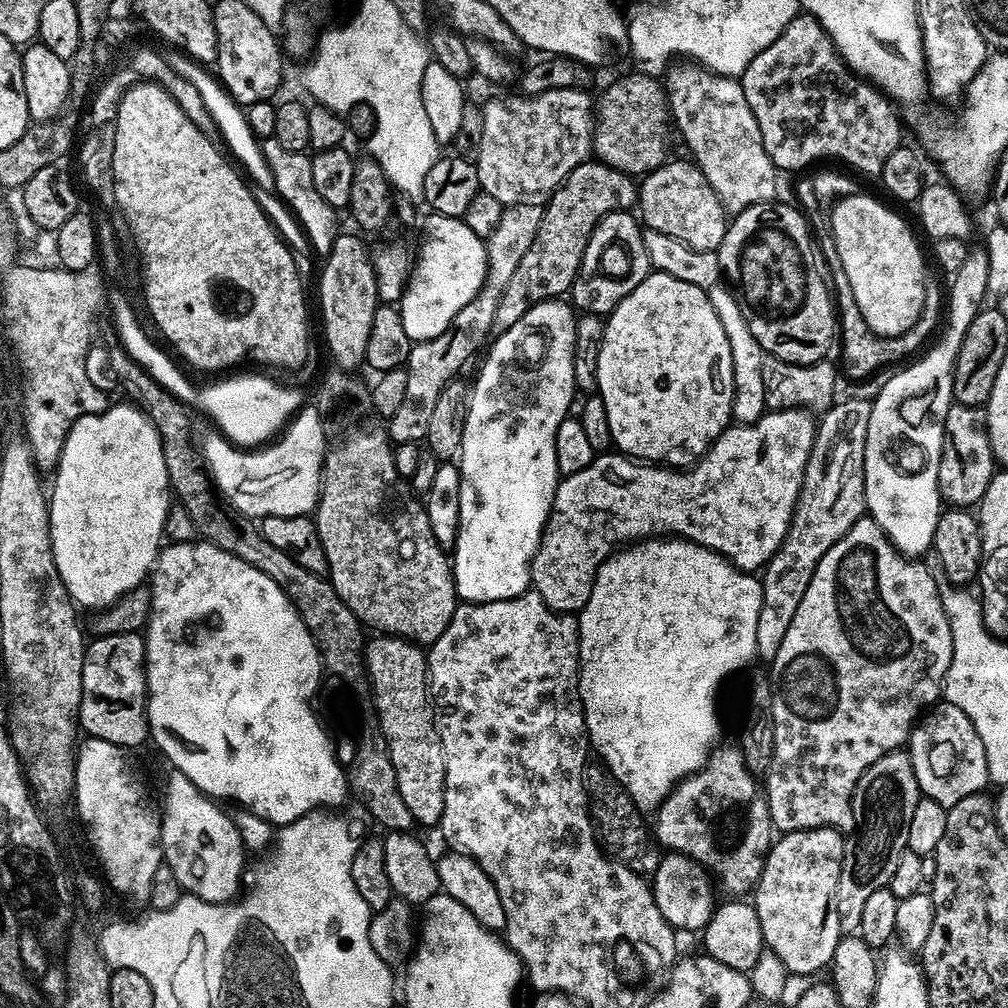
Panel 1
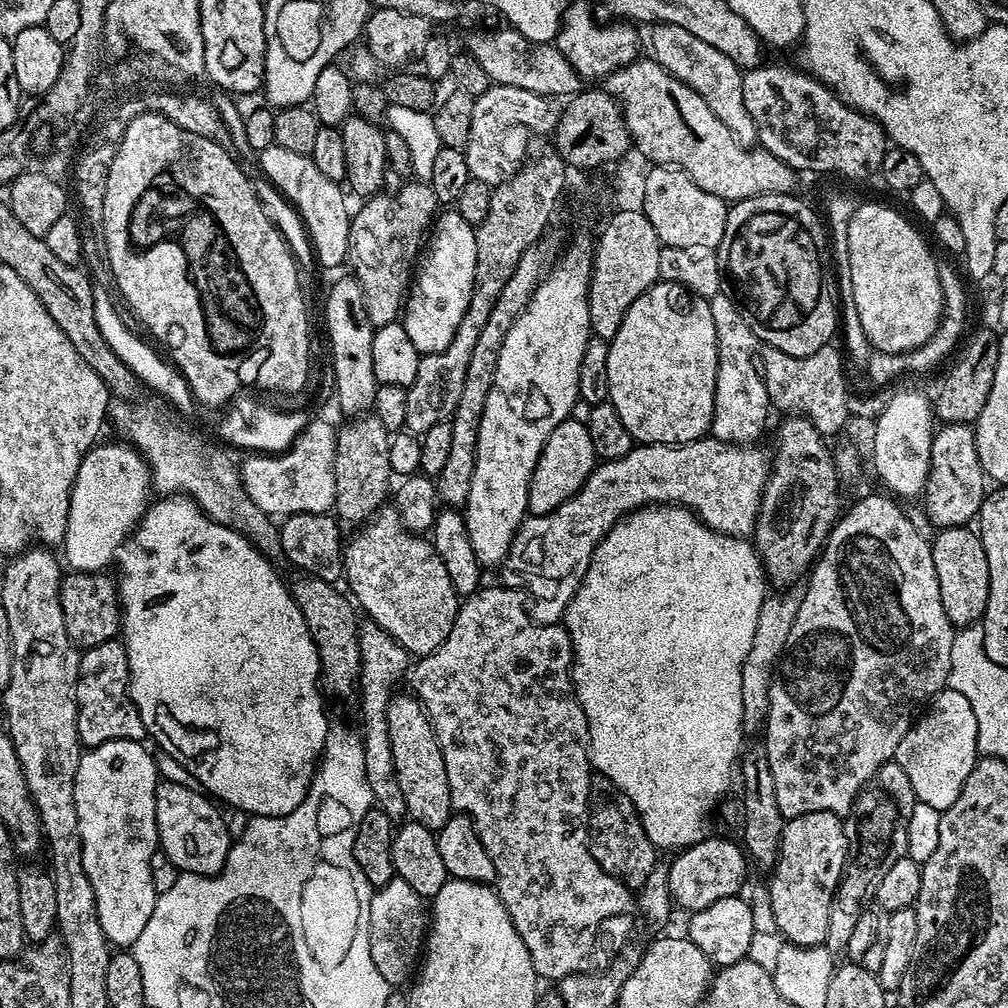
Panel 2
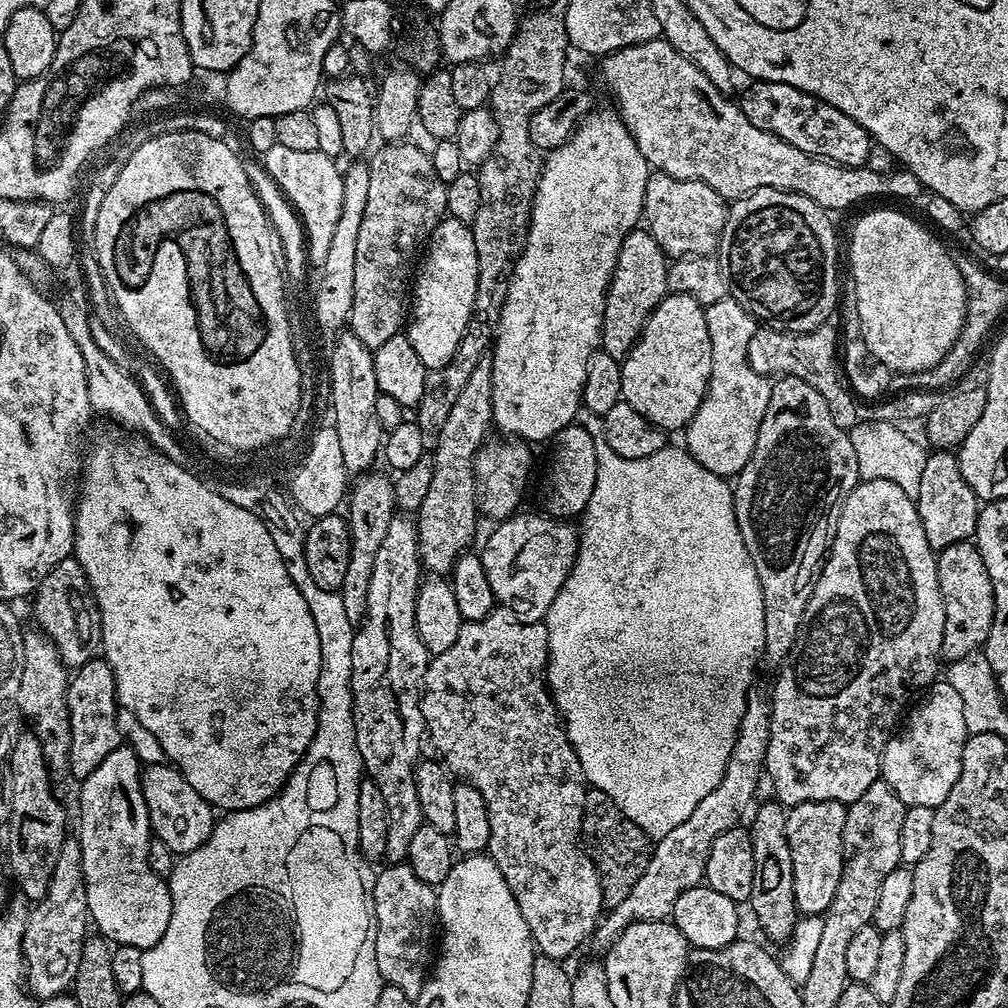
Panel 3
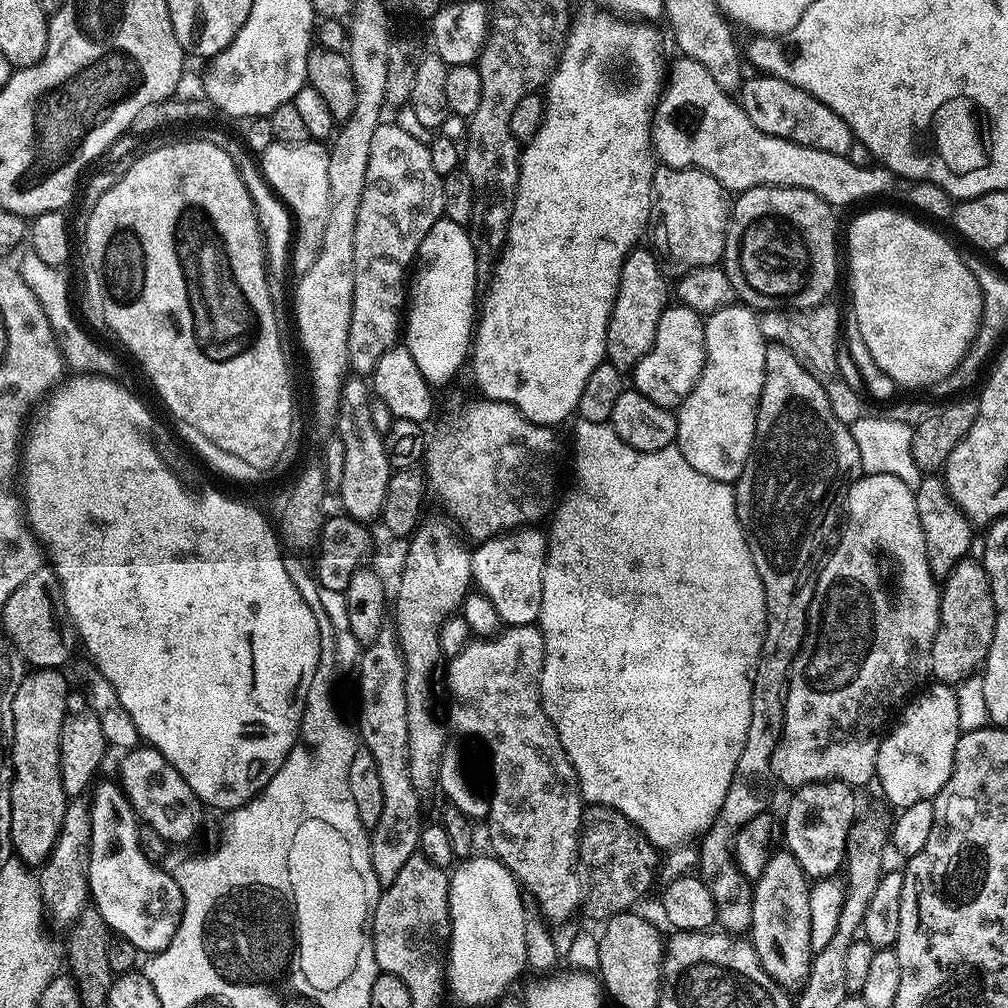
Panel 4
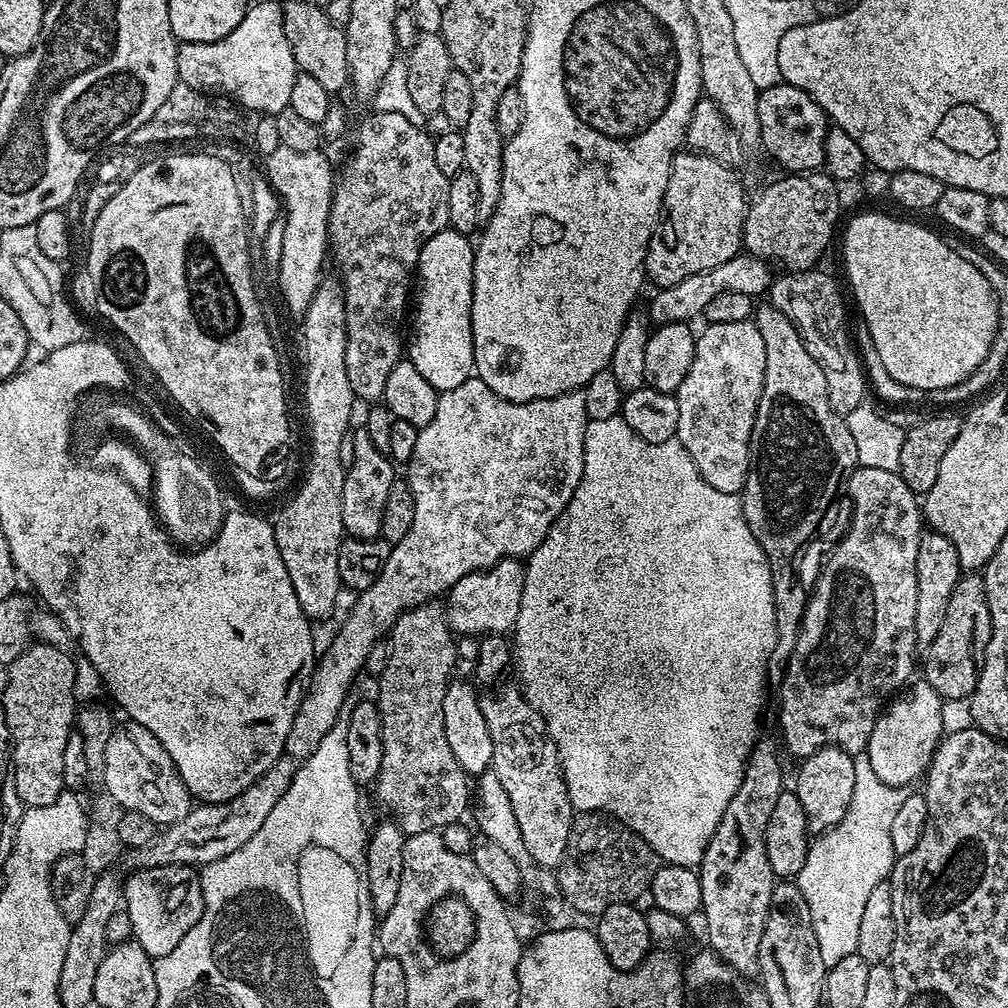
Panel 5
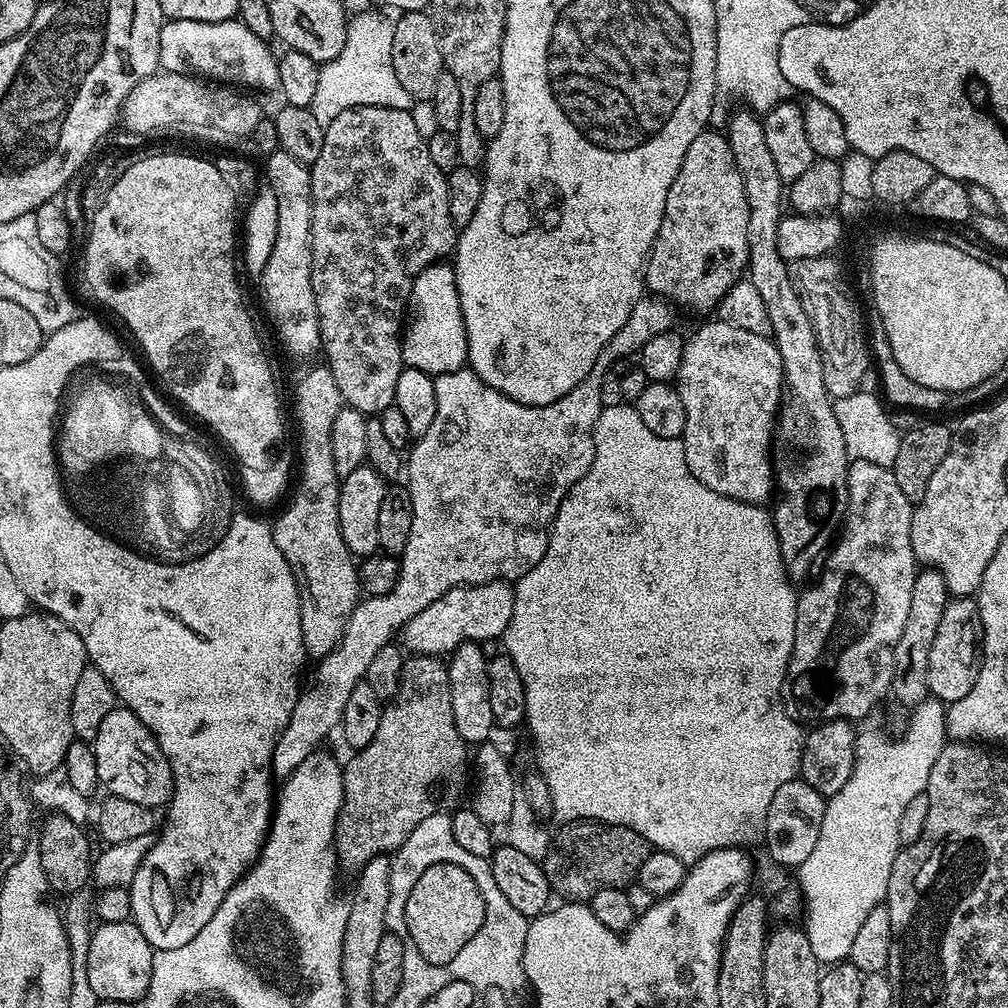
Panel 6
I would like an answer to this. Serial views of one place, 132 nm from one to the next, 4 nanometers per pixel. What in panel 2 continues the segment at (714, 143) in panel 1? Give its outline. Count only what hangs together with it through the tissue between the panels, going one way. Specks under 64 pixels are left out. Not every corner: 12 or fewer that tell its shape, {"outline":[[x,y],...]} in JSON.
{"outline":[[653,24],[651,55],[757,143],[742,69],[690,30]]}

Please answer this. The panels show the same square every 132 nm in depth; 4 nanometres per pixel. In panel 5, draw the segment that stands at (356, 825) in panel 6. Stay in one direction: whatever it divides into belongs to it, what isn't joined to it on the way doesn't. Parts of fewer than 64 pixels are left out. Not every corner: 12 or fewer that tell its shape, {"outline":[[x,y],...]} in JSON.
{"outline":[[439,603],[402,613],[378,677],[376,800],[405,837],[457,823],[458,664]]}

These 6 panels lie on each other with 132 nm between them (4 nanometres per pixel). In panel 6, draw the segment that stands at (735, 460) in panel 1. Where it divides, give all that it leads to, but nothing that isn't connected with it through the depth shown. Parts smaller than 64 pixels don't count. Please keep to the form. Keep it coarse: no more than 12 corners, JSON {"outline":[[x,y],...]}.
{"outline":[[509,581],[442,594],[402,629],[403,647],[444,658],[503,637]]}

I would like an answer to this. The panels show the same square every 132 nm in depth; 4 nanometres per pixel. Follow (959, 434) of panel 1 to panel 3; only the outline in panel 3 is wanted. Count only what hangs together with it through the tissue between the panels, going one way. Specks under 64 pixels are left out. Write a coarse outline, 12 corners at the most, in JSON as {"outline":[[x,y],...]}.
{"outline":[[955,451],[926,455],[914,499],[934,550],[975,537],[982,504]]}

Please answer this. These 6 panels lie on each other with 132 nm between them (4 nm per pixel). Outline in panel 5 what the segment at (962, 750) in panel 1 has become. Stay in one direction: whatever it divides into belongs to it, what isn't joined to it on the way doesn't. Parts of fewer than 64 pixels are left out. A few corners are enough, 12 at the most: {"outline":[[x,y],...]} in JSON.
{"outline":[[923,678],[889,699],[870,734],[874,774],[912,786],[945,735]]}

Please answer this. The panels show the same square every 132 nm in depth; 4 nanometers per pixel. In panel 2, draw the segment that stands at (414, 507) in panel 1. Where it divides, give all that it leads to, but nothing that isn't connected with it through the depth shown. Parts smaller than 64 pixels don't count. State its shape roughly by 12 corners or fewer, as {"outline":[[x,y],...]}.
{"outline":[[381,508],[344,544],[365,617],[413,657],[462,603],[431,539]]}

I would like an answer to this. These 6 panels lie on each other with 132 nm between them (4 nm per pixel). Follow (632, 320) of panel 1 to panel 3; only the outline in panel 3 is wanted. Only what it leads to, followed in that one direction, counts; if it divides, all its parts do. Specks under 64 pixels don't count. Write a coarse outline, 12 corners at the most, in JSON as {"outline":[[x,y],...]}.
{"outline":[[665,296],[625,356],[622,399],[665,433],[708,389],[705,305]]}

